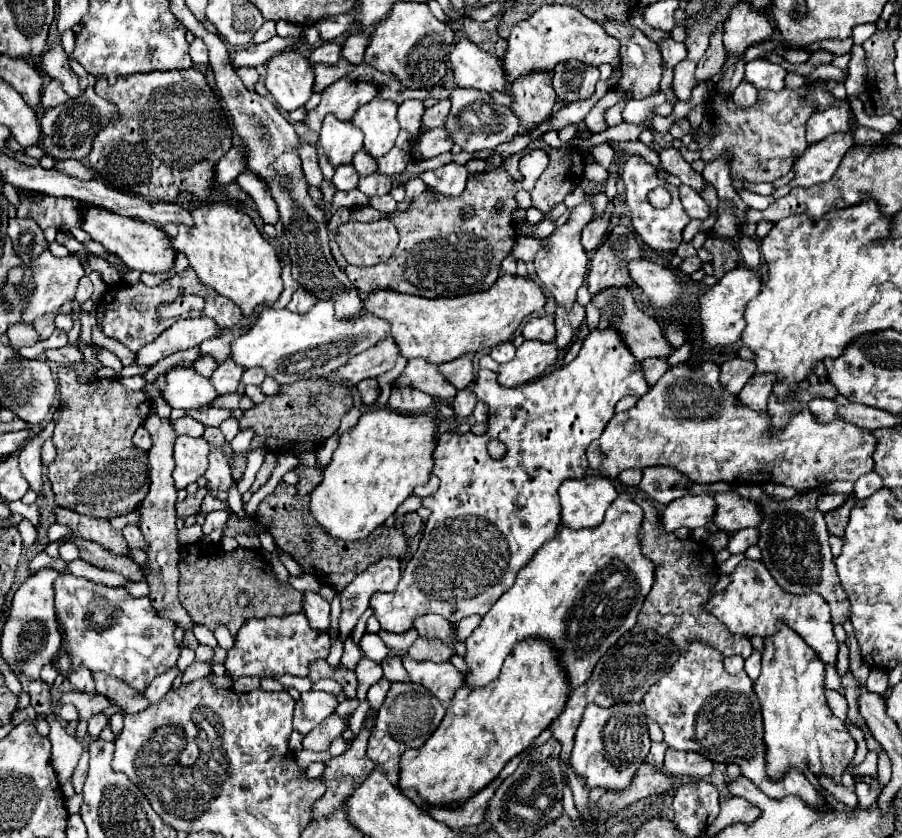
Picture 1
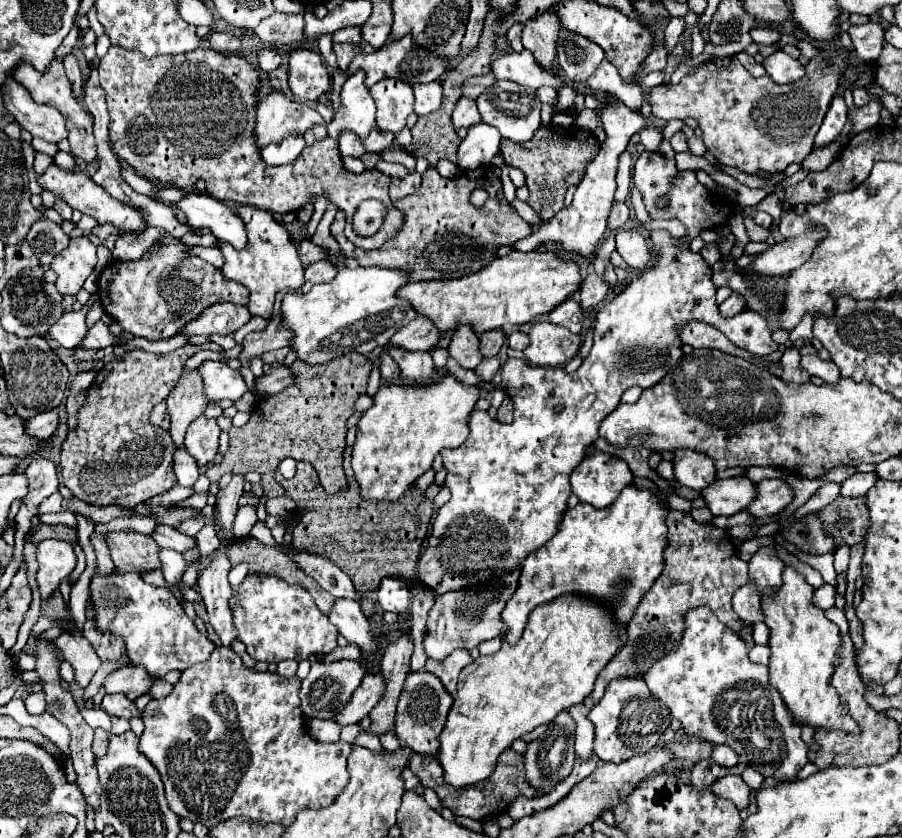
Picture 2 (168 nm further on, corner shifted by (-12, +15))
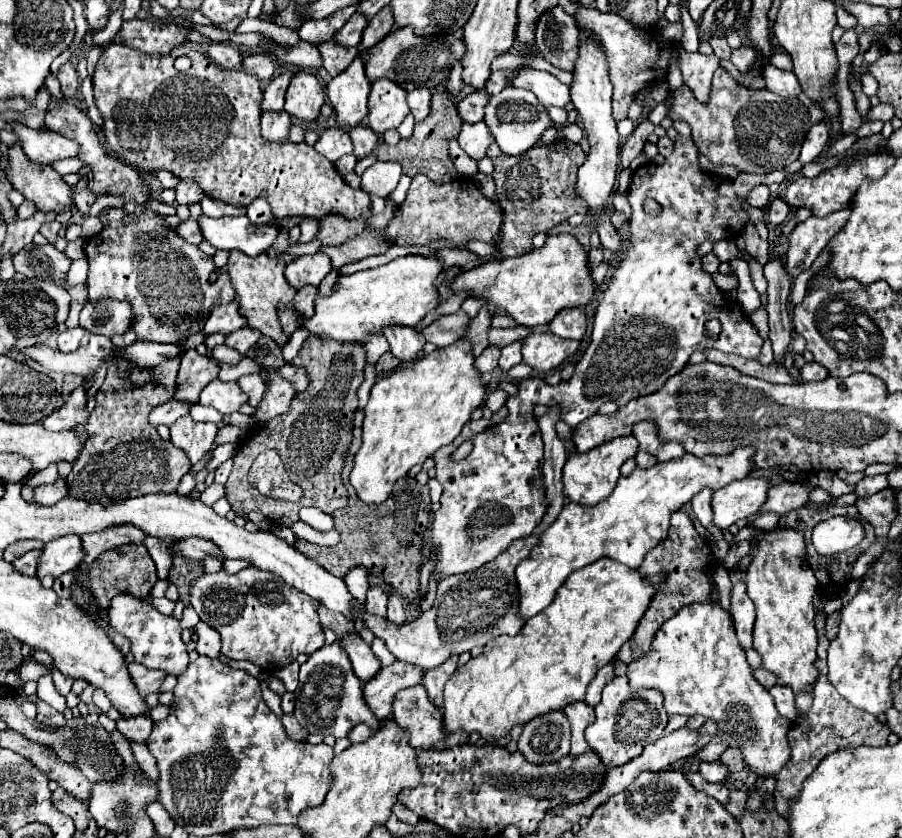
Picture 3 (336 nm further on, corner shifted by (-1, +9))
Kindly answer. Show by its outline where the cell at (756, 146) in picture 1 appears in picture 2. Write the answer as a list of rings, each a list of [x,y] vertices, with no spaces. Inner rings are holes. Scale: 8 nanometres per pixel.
[[[832,53],[812,59],[802,81],[778,85],[772,77],[752,77],[736,57],[712,59],[696,73],[686,75],[678,85],[658,85],[644,91],[640,83],[624,83],[616,67],[604,59],[588,79],[594,93],[610,93],[630,109],[650,103],[652,115],[664,121],[692,117],[702,129],[706,149],[722,163],[744,173],[778,173],[790,163],[802,163],[812,151],[814,135],[838,89],[840,73],[848,65],[846,55]]]

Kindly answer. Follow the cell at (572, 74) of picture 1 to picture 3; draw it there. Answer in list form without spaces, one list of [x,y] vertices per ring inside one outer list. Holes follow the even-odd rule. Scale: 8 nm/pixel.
[[[559,5],[545,11],[535,27],[535,49],[551,65],[573,71],[579,53],[579,29],[571,15]]]

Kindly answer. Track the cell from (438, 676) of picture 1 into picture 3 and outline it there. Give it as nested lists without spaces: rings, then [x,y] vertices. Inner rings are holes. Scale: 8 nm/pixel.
[[[453,655],[453,659],[449,659],[449,661],[445,661],[443,665],[439,665],[439,667],[435,667],[435,669],[429,669],[429,671],[425,671],[425,675],[423,675],[423,687],[427,689],[427,695],[429,695],[429,699],[431,699],[431,703],[435,703],[437,707],[441,707],[443,705],[443,685],[445,685],[445,681],[453,675],[453,671],[457,669],[457,655]]]

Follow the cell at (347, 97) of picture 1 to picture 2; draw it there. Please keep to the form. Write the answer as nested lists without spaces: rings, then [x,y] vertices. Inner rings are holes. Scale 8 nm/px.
[[[406,35],[406,37],[400,39],[400,41],[388,41],[382,49],[378,49],[378,51],[372,53],[372,55],[356,55],[356,57],[352,59],[352,65],[348,67],[348,71],[340,71],[340,69],[334,69],[334,71],[332,71],[332,89],[330,89],[332,107],[334,107],[334,109],[340,107],[340,89],[342,89],[342,85],[344,85],[344,81],[348,79],[348,75],[356,73],[358,69],[366,71],[366,85],[372,87],[374,83],[378,83],[378,81],[382,81],[382,79],[400,79],[400,81],[406,81],[406,83],[410,83],[410,85],[414,85],[414,83],[438,81],[440,75],[444,73],[446,65],[448,65],[448,63],[446,63],[444,59],[438,59],[438,57],[434,57],[434,55],[428,53],[428,51],[424,53],[422,47],[414,45],[414,41],[412,41],[410,35]]]

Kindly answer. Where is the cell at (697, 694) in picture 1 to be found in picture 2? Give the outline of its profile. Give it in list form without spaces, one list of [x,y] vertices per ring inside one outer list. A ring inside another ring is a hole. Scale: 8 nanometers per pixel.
[[[696,607],[696,609],[690,609],[690,611],[686,613],[686,629],[684,629],[682,641],[672,649],[672,653],[668,653],[668,655],[666,655],[664,659],[660,659],[654,667],[650,667],[650,671],[644,675],[644,681],[646,681],[648,689],[650,689],[658,699],[662,699],[662,701],[666,703],[666,707],[670,709],[670,715],[682,723],[682,729],[684,729],[686,735],[696,737],[696,739],[704,739],[704,741],[710,741],[710,743],[726,743],[726,745],[730,745],[740,757],[742,757],[742,755],[748,755],[748,761],[742,761],[742,763],[744,763],[744,765],[752,765],[760,775],[764,775],[764,777],[774,777],[774,779],[778,779],[778,781],[794,781],[796,775],[798,775],[798,771],[808,763],[808,745],[800,739],[800,727],[794,727],[794,721],[792,721],[792,717],[790,717],[790,713],[788,713],[788,709],[786,709],[786,705],[784,705],[780,693],[778,693],[776,689],[772,689],[772,685],[770,685],[770,681],[768,681],[768,667],[766,667],[766,665],[756,665],[756,663],[752,663],[752,661],[748,659],[748,647],[746,647],[746,643],[744,643],[732,629],[728,629],[726,625],[722,625],[722,623],[716,619],[716,615],[714,615],[708,607]]]

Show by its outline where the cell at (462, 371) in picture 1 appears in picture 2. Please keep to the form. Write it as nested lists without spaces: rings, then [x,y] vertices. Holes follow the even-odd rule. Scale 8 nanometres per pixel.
[[[486,331],[480,335],[480,353],[484,359],[496,357],[502,345],[504,345],[504,333],[502,331]]]

